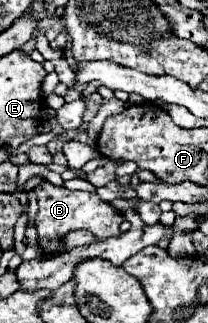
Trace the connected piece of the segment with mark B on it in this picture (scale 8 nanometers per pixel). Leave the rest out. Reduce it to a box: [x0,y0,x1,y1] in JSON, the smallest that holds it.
[34,182,122,256]

